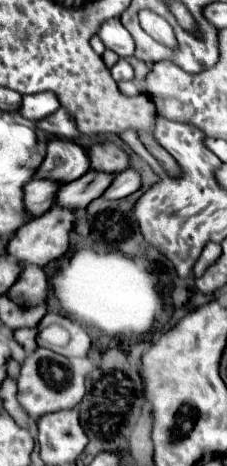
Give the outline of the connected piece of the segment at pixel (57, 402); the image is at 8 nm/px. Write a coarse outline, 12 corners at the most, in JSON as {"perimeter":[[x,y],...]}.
{"perimeter":[[38,347],[20,369],[18,401],[34,419],[76,407],[84,375]]}

